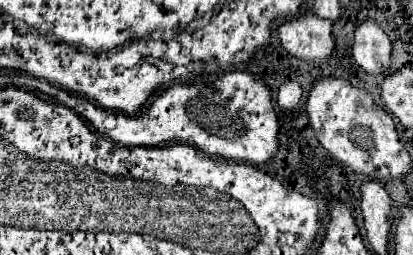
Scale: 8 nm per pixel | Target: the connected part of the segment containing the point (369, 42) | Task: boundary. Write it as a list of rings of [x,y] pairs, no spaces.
[[[365,20],[355,26],[351,56],[367,74],[385,74],[391,60],[391,40],[379,24]]]

